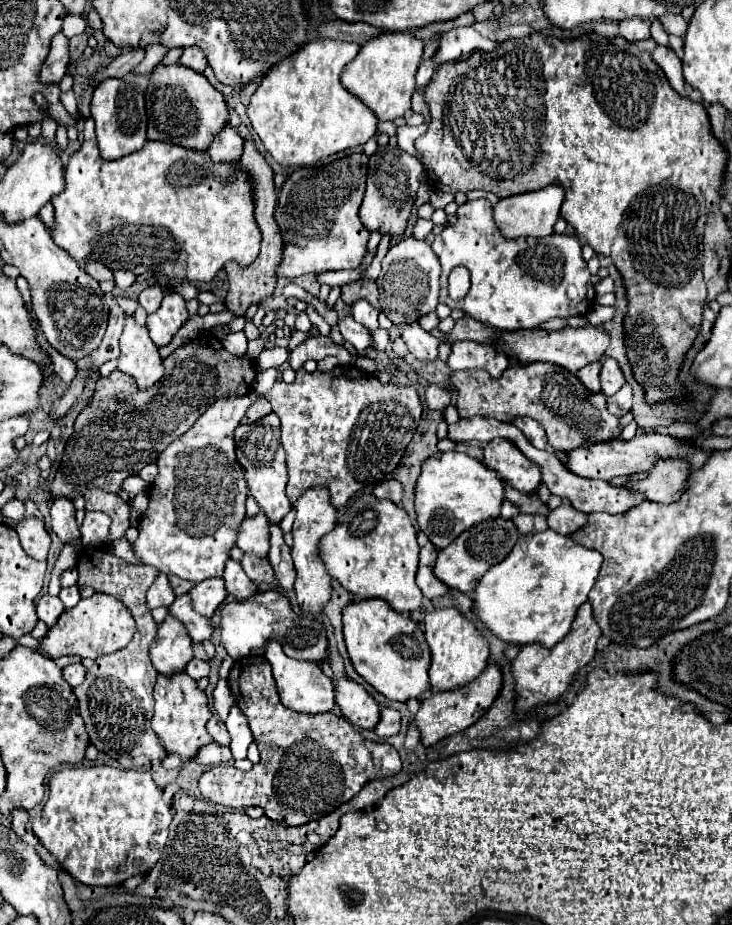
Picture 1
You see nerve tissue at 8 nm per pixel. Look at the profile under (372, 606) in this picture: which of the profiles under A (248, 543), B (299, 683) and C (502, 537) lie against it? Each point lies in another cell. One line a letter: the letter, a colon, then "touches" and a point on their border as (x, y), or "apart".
A: apart
B: apart
C: apart

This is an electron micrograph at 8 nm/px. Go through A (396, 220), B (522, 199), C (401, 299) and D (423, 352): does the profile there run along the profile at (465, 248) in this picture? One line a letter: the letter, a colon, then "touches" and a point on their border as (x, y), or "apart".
A: apart
B: touches (519, 236)
C: touches (440, 271)
D: apart

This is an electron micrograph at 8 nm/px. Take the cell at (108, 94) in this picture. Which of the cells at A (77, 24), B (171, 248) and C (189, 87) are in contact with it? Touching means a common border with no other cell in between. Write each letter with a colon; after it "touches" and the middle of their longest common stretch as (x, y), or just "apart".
A: apart
B: touches (99, 148)
C: touches (146, 107)

